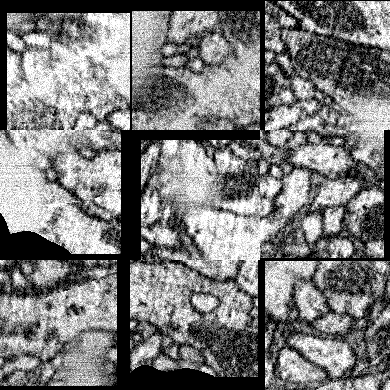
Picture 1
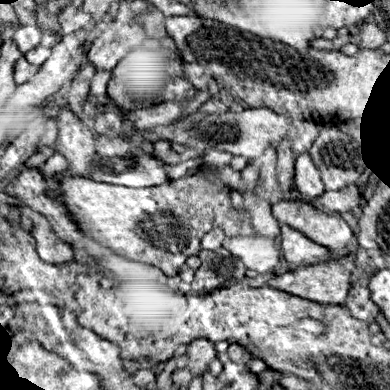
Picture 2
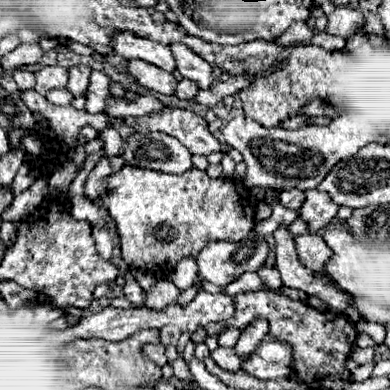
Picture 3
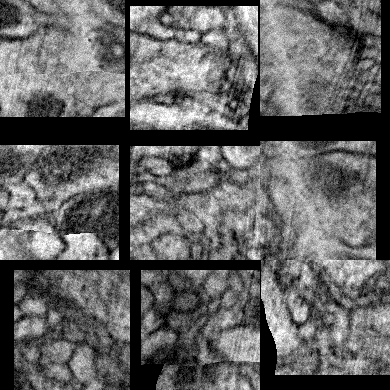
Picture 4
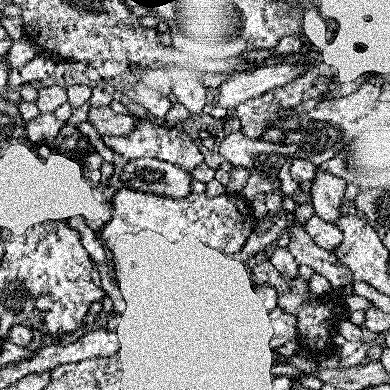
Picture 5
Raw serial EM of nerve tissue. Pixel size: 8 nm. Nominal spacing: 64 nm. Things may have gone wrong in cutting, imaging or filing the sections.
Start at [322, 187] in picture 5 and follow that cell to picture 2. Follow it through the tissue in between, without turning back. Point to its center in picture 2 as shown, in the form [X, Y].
[307, 176]

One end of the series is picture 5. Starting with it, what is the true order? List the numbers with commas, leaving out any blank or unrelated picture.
5, 3, 4, 1, 2

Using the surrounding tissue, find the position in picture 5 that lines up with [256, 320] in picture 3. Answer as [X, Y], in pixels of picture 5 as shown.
[266, 296]

